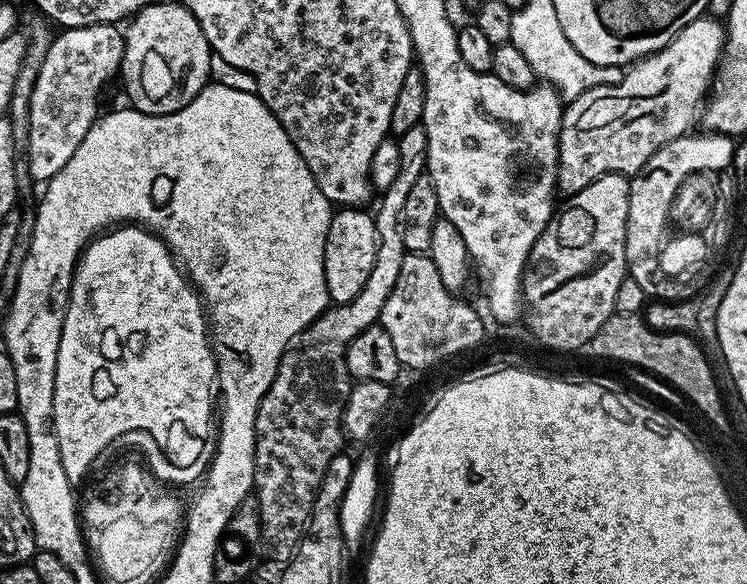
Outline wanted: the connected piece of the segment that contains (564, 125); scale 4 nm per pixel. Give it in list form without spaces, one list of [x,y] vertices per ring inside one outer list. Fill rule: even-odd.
[[[705,14],[687,24],[665,48],[642,60],[635,61],[625,71],[622,82],[607,84],[586,90],[578,98],[567,101],[564,117],[560,120],[560,141],[558,142],[558,166],[556,182],[564,194],[580,192],[590,182],[607,172],[634,174],[666,142],[693,131],[692,123],[697,123],[702,105],[714,83],[716,69],[720,67],[720,57],[724,50],[726,28],[719,19]]]

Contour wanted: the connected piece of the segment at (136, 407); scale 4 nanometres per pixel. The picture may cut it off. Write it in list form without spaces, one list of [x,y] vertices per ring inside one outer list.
[[[131,222],[123,226],[113,226],[97,235],[94,239],[88,243],[88,247],[84,249],[80,254],[80,259],[76,262],[76,270],[72,274],[72,289],[68,291],[68,309],[64,315],[64,325],[62,326],[62,338],[60,339],[60,345],[58,346],[58,362],[56,363],[56,373],[54,374],[54,410],[52,411],[52,428],[56,431],[56,437],[58,438],[58,454],[62,454],[62,470],[66,470],[66,478],[73,484],[73,486],[80,486],[89,479],[90,469],[92,463],[99,461],[105,450],[110,447],[114,441],[122,434],[127,432],[145,432],[150,438],[154,438],[154,446],[156,452],[162,454],[162,452],[172,452],[172,457],[168,460],[167,471],[173,476],[185,476],[189,472],[198,470],[198,466],[204,465],[204,462],[208,458],[208,400],[214,395],[214,385],[217,383],[216,378],[216,356],[212,352],[212,342],[210,339],[210,329],[208,327],[208,317],[206,315],[206,309],[204,301],[197,289],[190,283],[187,275],[178,267],[178,261],[173,256],[168,245],[160,239],[157,233],[149,230],[144,226],[137,226]]]

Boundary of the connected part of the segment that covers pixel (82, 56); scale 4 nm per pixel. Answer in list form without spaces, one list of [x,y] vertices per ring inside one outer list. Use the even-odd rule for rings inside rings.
[[[91,24],[90,26],[82,26],[81,28],[65,28],[53,39],[50,50],[46,54],[46,58],[42,62],[42,66],[38,70],[38,78],[34,82],[34,94],[30,94],[30,118],[28,119],[28,146],[26,149],[26,159],[30,166],[30,174],[33,181],[47,182],[54,178],[54,174],[58,174],[58,170],[62,170],[62,166],[66,166],[66,162],[70,162],[70,158],[74,154],[74,150],[78,150],[78,146],[82,142],[82,138],[86,138],[86,134],[90,130],[90,126],[98,118],[96,107],[100,104],[100,91],[108,84],[111,76],[115,77],[120,71],[120,63],[124,57],[124,33],[116,24]]]

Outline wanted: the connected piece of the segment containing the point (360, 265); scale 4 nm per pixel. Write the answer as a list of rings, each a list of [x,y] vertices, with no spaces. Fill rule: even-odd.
[[[344,206],[333,211],[332,221],[326,230],[323,265],[328,299],[332,304],[345,304],[358,298],[358,294],[362,294],[362,286],[366,286],[366,278],[370,278],[370,270],[374,270],[376,217],[371,211],[363,212],[362,209],[360,206]]]

